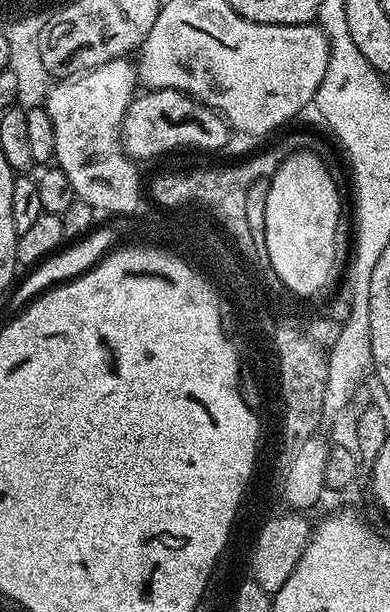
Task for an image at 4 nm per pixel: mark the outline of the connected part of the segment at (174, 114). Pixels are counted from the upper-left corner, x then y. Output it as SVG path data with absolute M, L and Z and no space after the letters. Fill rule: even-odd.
M147 89L132 99L123 118L121 138L124 152L132 159L142 161L167 155L170 151L179 151L182 147L219 153L231 131L227 120L218 111L206 107L192 95L173 89Z

